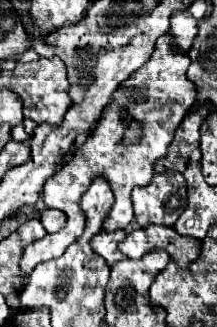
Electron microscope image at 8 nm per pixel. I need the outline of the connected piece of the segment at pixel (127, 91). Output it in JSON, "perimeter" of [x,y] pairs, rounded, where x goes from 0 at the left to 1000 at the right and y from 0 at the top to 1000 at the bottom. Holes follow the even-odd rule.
{"perimeter":[[[760,101],[751,113],[724,119],[696,180],[631,223],[613,223],[613,235],[594,235],[567,254],[567,272],[539,272],[539,284],[521,291],[521,309],[484,327],[484,346],[475,346],[484,364],[465,364],[447,376],[429,407],[401,419],[392,443],[355,450],[336,486],[281,523],[263,523],[244,541],[226,541],[226,554],[207,560],[207,572],[198,572],[207,627],[244,633],[244,639],[281,639],[309,657],[309,688],[281,706],[217,719],[207,731],[189,731],[115,761],[106,792],[97,792],[115,865],[171,804],[281,786],[290,768],[382,713],[392,657],[364,639],[364,609],[392,590],[392,578],[410,572],[410,560],[429,554],[429,541],[484,535],[484,547],[512,554],[512,578],[530,596],[530,627],[502,645],[502,670],[484,670],[475,700],[521,706],[548,694],[585,694],[594,676],[613,670],[604,578],[622,566],[677,566],[696,554],[705,498],[770,468],[770,450],[797,425],[806,394],[825,388],[853,346],[908,309],[908,272],[899,272],[889,248],[871,248],[853,229],[880,199],[880,180],[862,174],[853,156],[797,150],[788,119],[797,119],[788,101]],[[567,327],[613,364],[659,376],[659,407],[650,407],[641,443],[622,443],[622,450],[548,443],[548,462],[539,462],[539,437],[567,425],[567,382],[558,382]]]}

